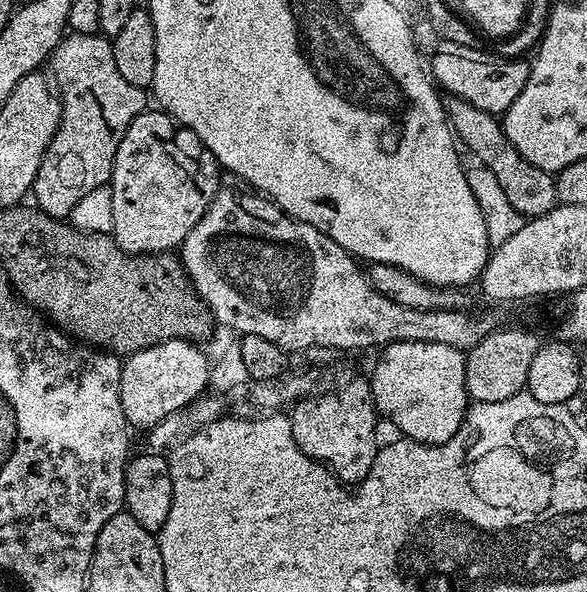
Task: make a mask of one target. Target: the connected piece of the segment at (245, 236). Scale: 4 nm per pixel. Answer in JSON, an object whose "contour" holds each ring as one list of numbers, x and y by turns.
{"contour":[[232,175,226,176,222,180,221,188,218,189,215,199,211,199,211,203,207,207,203,219,199,219,199,223,195,223,195,227,191,227,187,239,179,246,179,260,181,266,185,269,185,274,189,277,190,285,201,296,201,300,205,302,206,307,213,314,213,320,218,326,226,325,227,328,234,329,237,335,247,333,260,335,262,339,267,339,269,342,278,345,280,349,286,351,292,351,292,349,308,351,315,347,327,347,328,349,338,351,344,351,344,349,373,348,373,350,376,350,378,347,384,347,396,341,443,343,443,347,455,347,456,349,467,351,471,347,475,347,475,343,482,341,486,335,493,332,499,325,499,321,496,321,489,313,477,314,473,313,474,311,466,311,464,309,415,311,411,307,399,307,399,303,391,303,391,299,379,295,379,291,375,291,375,287,371,287,366,270,359,264,358,258,348,253,343,247,339,247,339,243,335,243,335,239,331,239,323,230,311,227,311,223,297,221,295,218,289,216,288,213,281,210,277,206,277,202,266,197,264,193,259,193,256,189,249,188,244,181]]}

